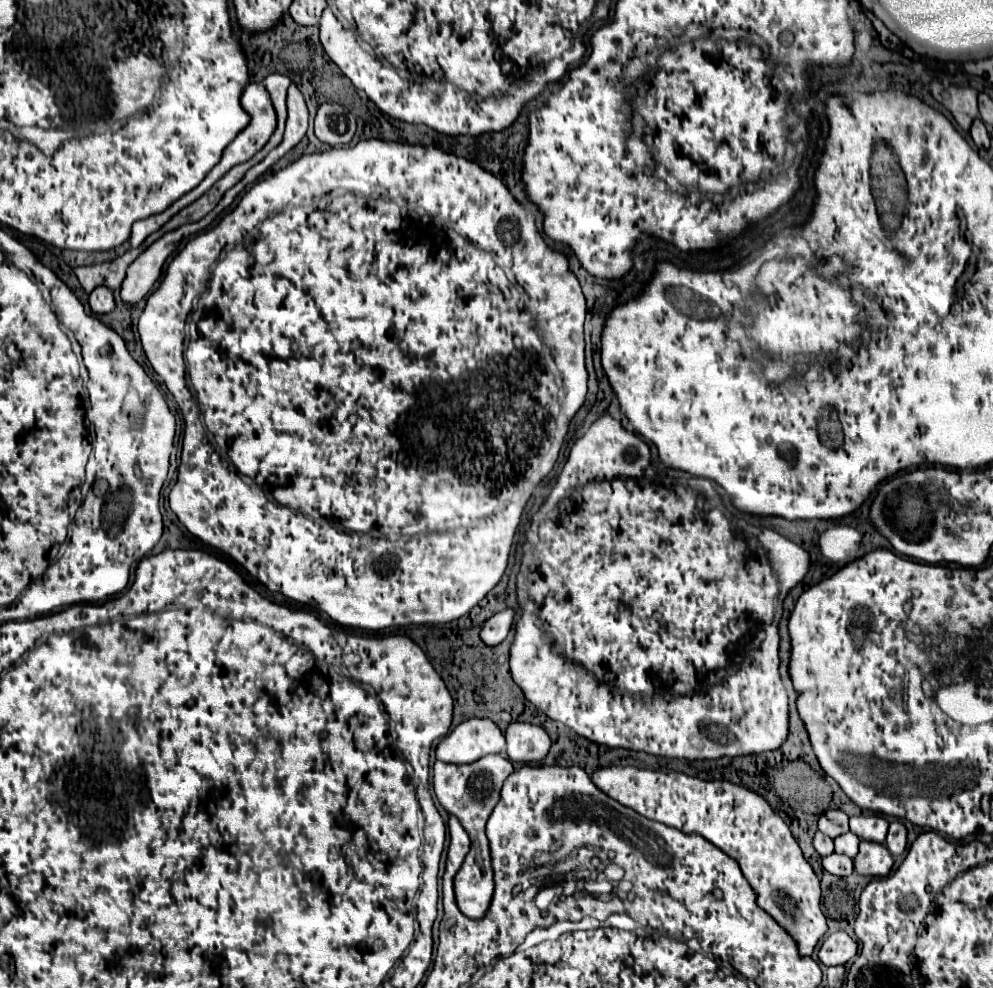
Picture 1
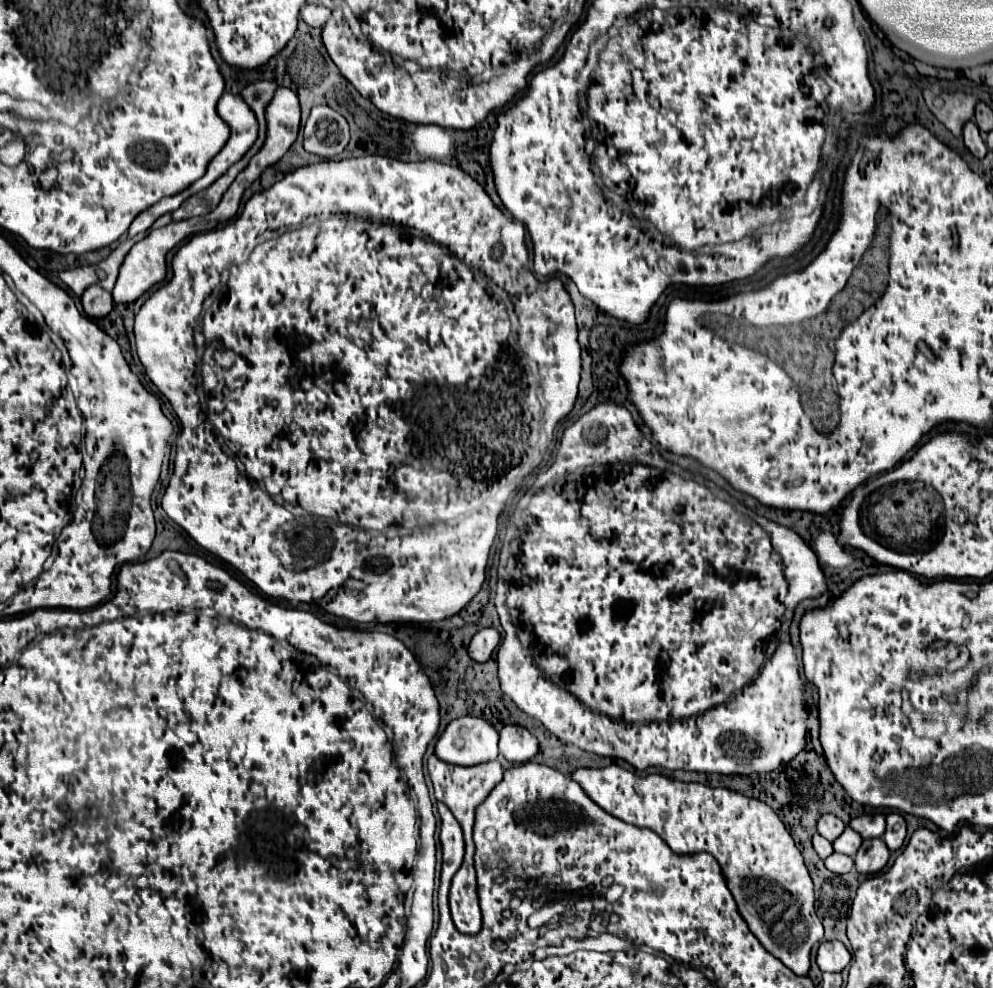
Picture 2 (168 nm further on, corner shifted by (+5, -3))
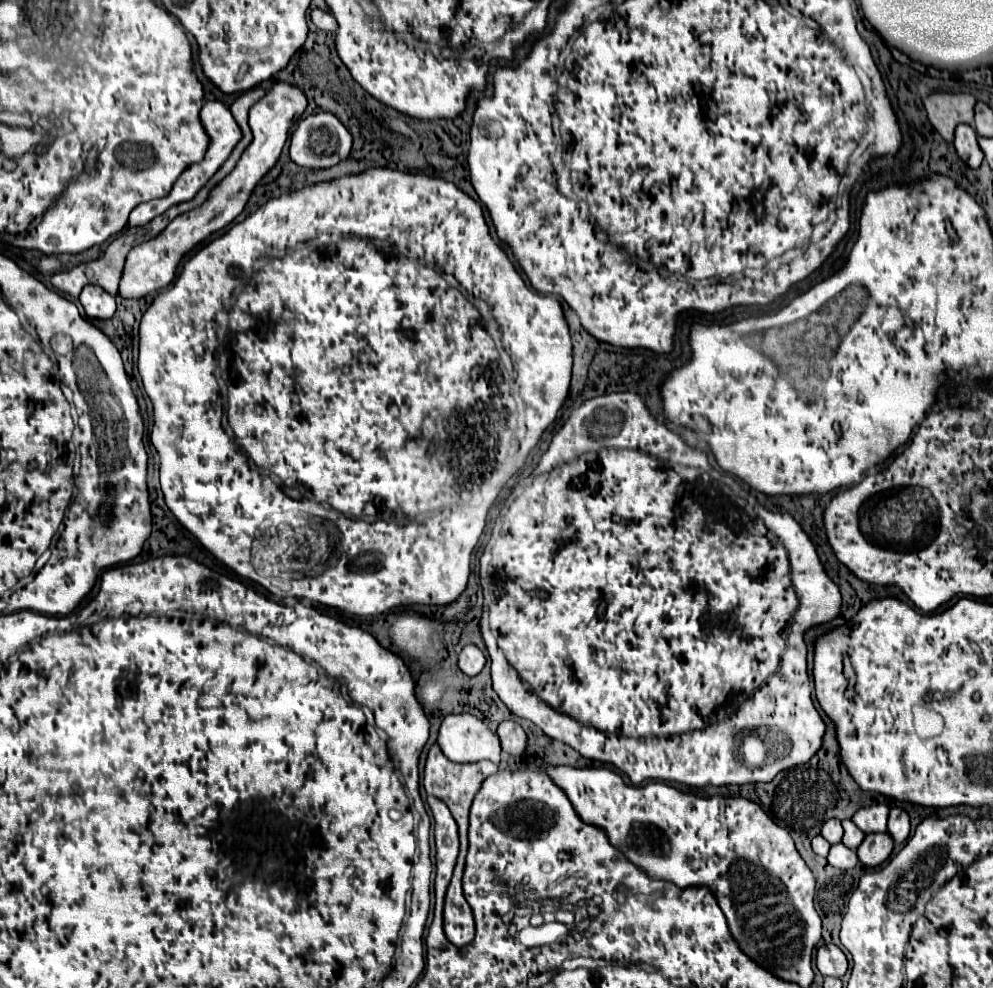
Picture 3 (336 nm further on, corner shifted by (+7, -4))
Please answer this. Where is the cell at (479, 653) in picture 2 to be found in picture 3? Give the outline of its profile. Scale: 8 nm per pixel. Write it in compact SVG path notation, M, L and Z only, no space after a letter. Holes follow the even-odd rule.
M465 646L459 654L459 668L467 676L477 676L485 666L485 654L477 646Z

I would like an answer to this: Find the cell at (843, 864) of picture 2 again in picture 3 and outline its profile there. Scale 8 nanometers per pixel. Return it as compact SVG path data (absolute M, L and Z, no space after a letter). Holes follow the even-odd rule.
M841 842L835 844L835 846L831 846L827 860L829 860L829 864L833 868L839 868L839 870L851 870L851 868L855 868L859 864L859 858L857 858L855 850L849 850Z

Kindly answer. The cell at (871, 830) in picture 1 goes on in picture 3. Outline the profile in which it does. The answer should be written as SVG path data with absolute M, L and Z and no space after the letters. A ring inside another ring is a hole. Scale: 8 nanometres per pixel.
M875 804L875 806L867 806L867 808L859 808L853 814L853 822L865 832L887 832L887 816L889 816L889 806L885 804Z

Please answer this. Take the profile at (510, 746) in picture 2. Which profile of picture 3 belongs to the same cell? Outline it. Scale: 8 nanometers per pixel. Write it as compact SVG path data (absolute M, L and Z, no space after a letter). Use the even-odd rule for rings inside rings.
M513 720L501 722L499 728L497 728L497 736L501 740L503 752L507 752L511 756L523 756L525 754L527 736L525 736L523 728L517 722L513 722Z

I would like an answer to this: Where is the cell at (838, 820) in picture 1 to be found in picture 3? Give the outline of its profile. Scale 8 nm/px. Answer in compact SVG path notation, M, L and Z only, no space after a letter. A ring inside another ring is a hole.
M835 818L827 820L827 822L823 824L821 836L823 836L829 844L837 844L837 842L841 842L841 838L843 838L843 826L841 826L841 822L835 820Z

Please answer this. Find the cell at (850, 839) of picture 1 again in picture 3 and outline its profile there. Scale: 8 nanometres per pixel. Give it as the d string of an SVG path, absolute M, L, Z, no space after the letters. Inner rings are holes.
M843 820L843 828L845 828L845 836L843 836L841 842L845 842L847 848L855 850L855 848L863 842L865 834L863 834L863 832L861 832L861 830L851 822L851 820Z

